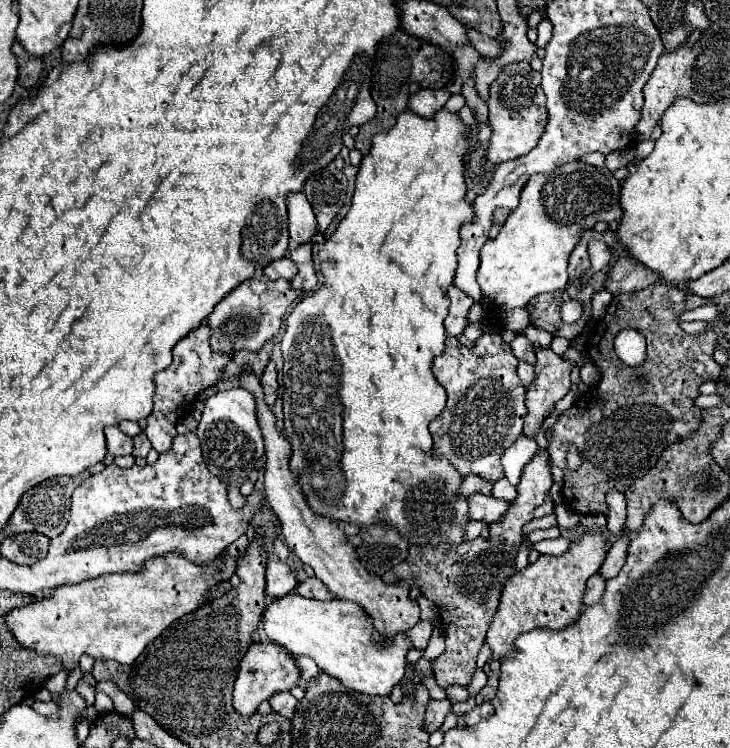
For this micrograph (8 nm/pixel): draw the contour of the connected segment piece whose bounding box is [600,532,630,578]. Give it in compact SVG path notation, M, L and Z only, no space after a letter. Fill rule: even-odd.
M624 532L608 550L608 556L600 568L600 574L604 578L612 578L620 572L620 568L624 566L624 560L626 560L626 550L628 550L628 544L630 544L630 532Z

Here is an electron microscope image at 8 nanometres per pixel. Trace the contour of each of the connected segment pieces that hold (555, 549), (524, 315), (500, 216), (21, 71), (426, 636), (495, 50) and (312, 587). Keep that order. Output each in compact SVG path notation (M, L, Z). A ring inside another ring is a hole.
M560 536L556 540L544 540L544 542L538 542L534 544L534 548L540 552L540 554L554 554L554 556L560 556L564 552L568 552L568 546L570 546L570 540Z
M516 308L516 310L506 312L502 326L506 330L512 330L512 332L522 332L528 326L528 312L526 312L526 308Z
M500 208L500 210L494 212L494 224L492 224L492 230L490 230L490 238L494 238L500 232L504 220L508 218L508 214L510 214L510 210L506 210L506 208Z
M18 42L12 44L12 52L14 52L16 60L18 60L18 84L22 88L36 86L40 82L42 70L44 70L42 58L34 58L34 56L26 54L24 48Z
M418 622L414 628L410 628L406 632L406 638L412 642L412 646L416 650L424 650L428 640L430 640L430 634L432 634L432 628L436 626L438 622Z
M468 28L468 38L470 38L470 42L472 42L472 46L482 54L482 56L486 56L488 60L494 60L494 58L498 58L498 54L502 54L502 48L506 46L504 42L498 42L498 38L496 40L492 40L492 38L488 38L486 34L482 34L482 32L476 32L476 30L472 30L472 28Z
M306 578L304 582L296 584L294 592L296 592L296 594L300 594L300 596L304 596L304 598L332 600L332 594L326 590L326 586L322 584L322 580L318 580L318 578Z

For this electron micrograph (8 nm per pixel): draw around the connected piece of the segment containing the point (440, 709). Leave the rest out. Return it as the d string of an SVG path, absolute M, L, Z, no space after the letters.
M448 698L446 700L430 700L430 704L426 708L426 718L424 718L426 724L424 724L424 728L428 732L438 730L450 710L452 710L452 702Z

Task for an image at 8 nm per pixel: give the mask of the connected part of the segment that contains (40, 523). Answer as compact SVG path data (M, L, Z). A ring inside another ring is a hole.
M82 472L78 476L60 476L40 482L22 496L14 514L28 514L26 518L22 516L22 522L28 522L28 532L38 530L48 538L56 538L66 528L72 490L88 476L90 472Z

